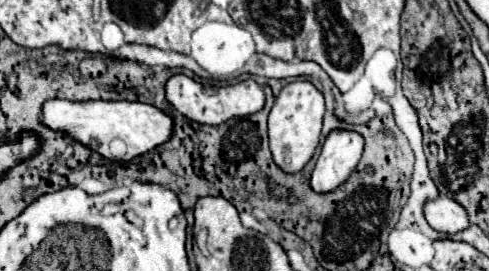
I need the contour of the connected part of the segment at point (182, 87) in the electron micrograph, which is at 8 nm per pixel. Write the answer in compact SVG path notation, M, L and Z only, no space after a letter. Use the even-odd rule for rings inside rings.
M175 74L167 80L165 84L165 96L167 100L189 120L199 122L199 124L209 124L209 126L219 126L225 120L233 118L233 116L247 116L247 114L255 114L263 108L265 104L265 92L263 88L253 80L243 80L231 86L205 86L185 74Z

